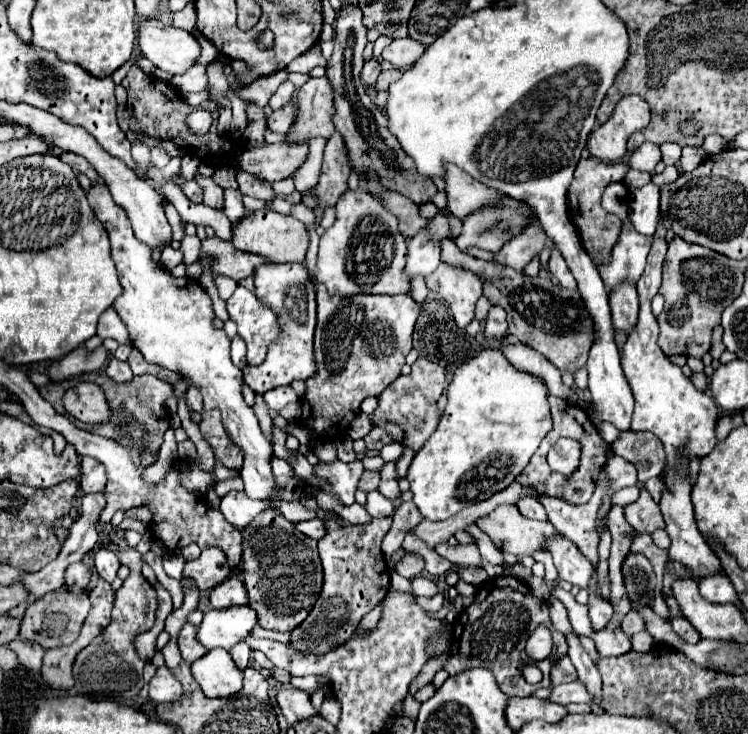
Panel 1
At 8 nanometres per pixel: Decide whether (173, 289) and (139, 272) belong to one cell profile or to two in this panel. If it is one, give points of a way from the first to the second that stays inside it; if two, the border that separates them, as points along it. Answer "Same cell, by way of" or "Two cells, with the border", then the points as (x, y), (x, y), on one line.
Same cell, by way of (156, 280)

